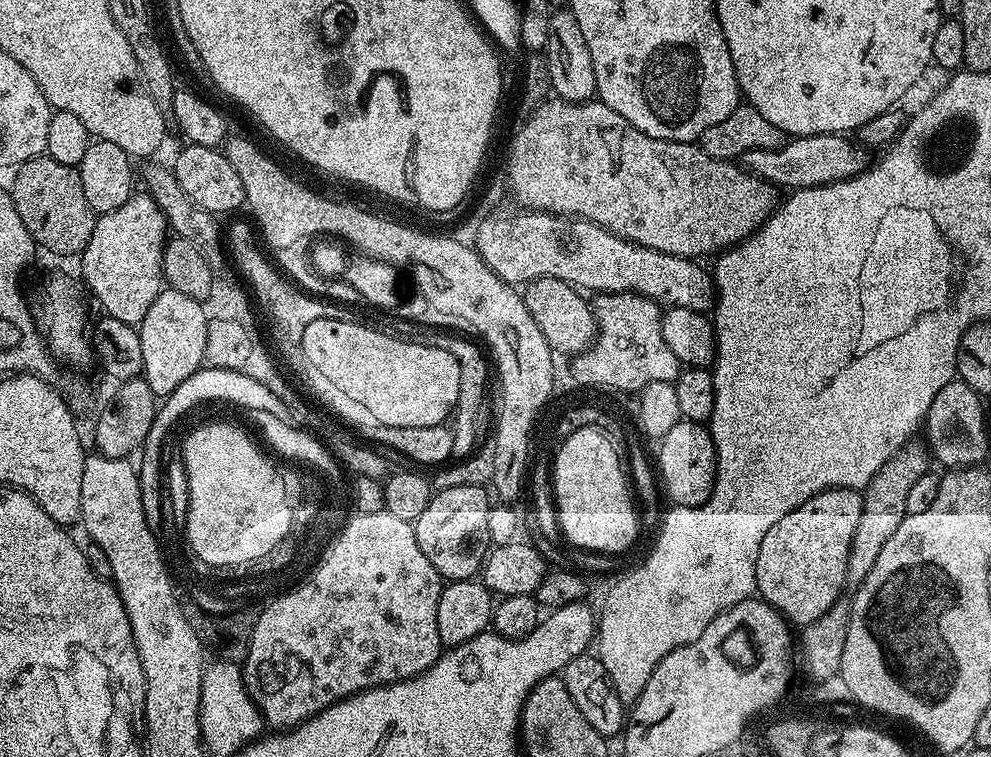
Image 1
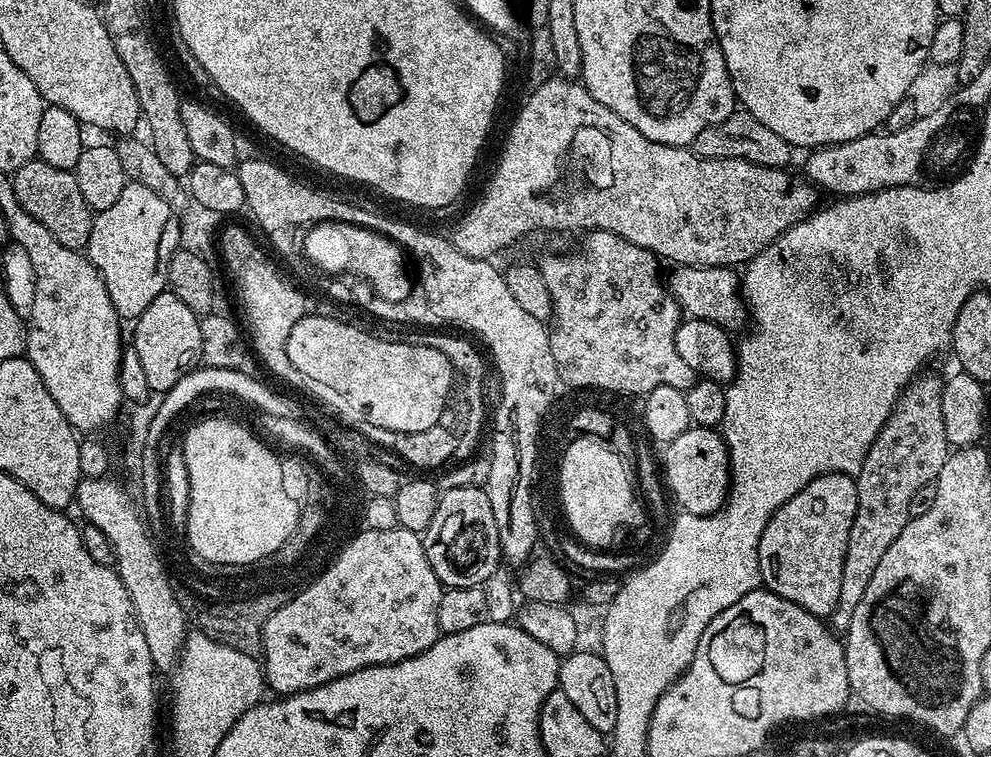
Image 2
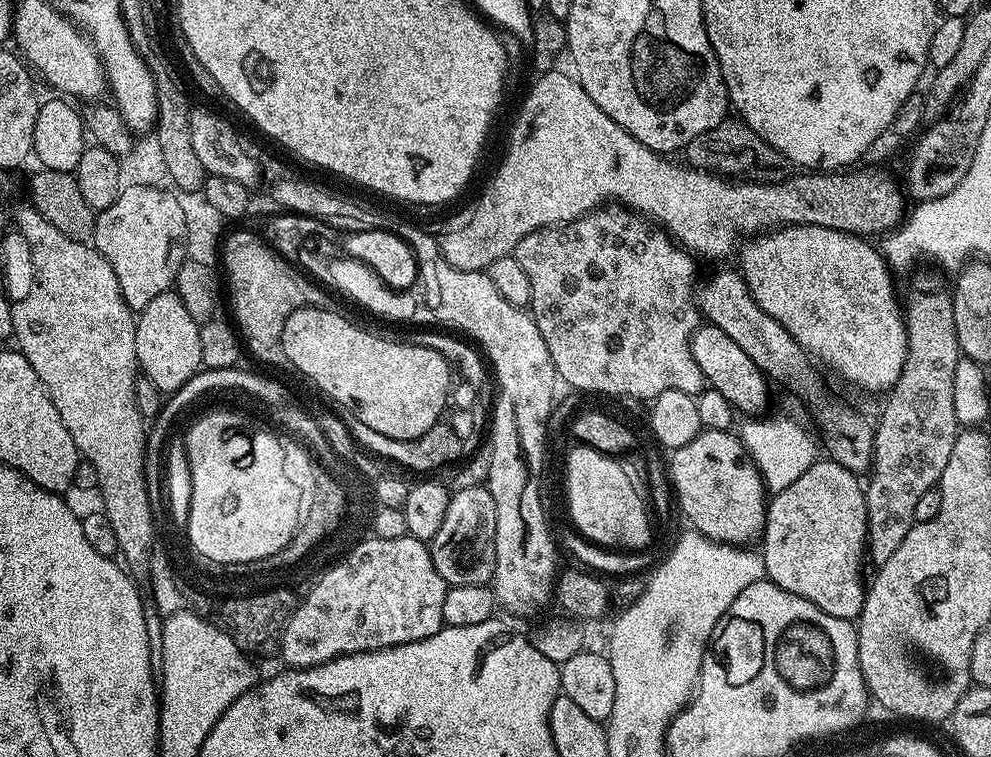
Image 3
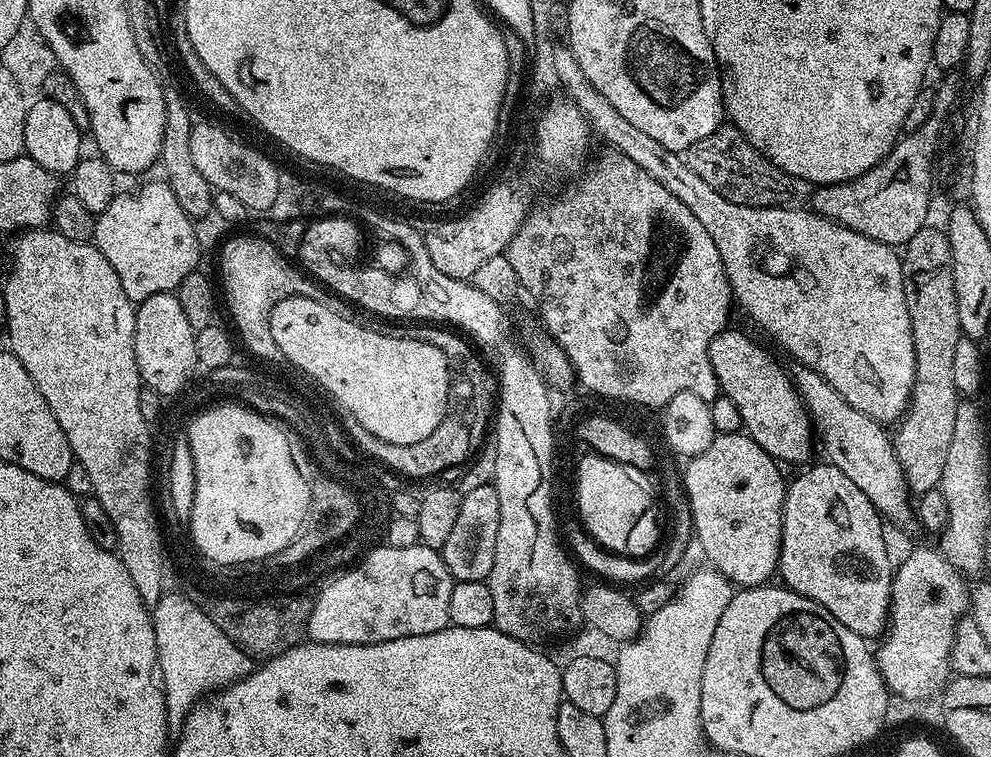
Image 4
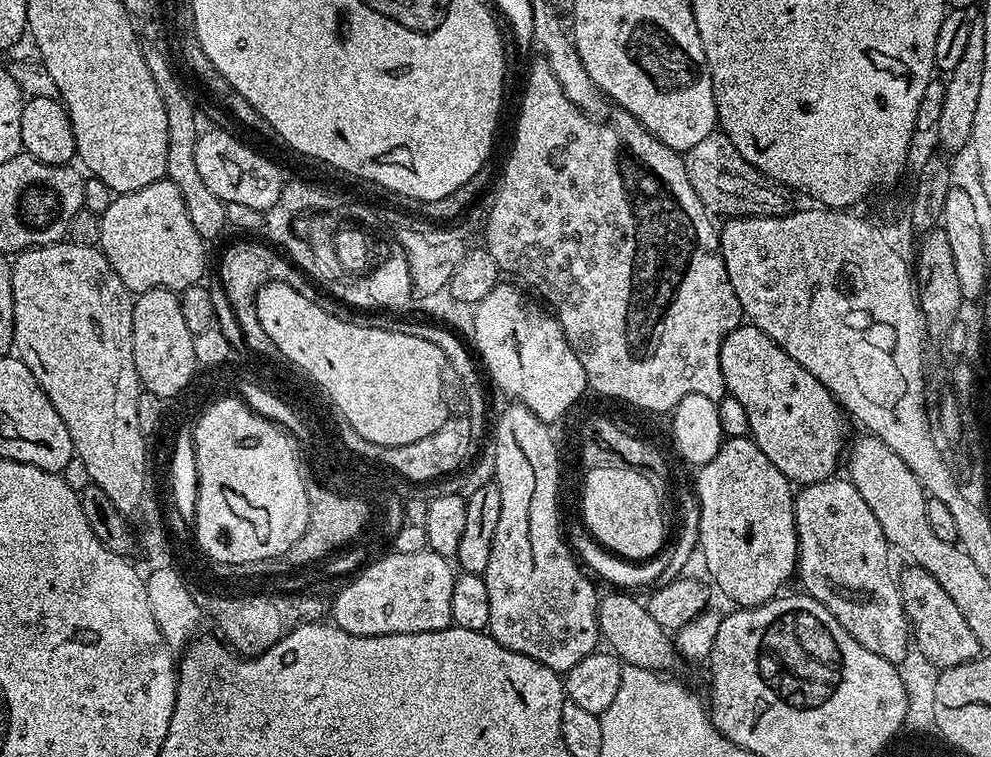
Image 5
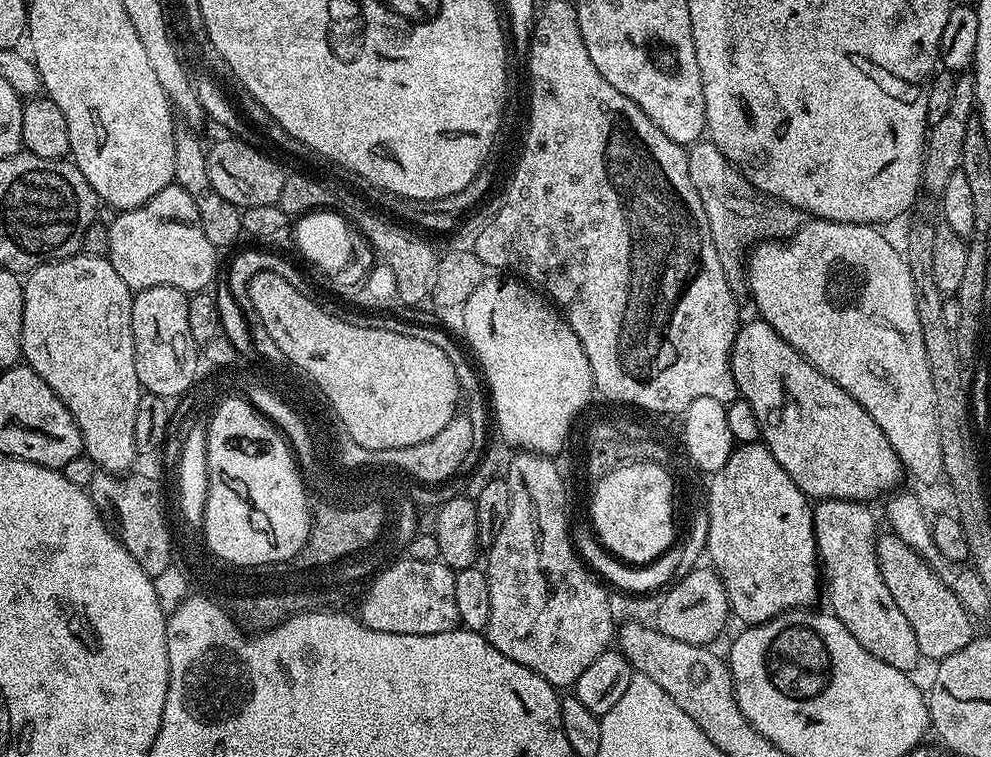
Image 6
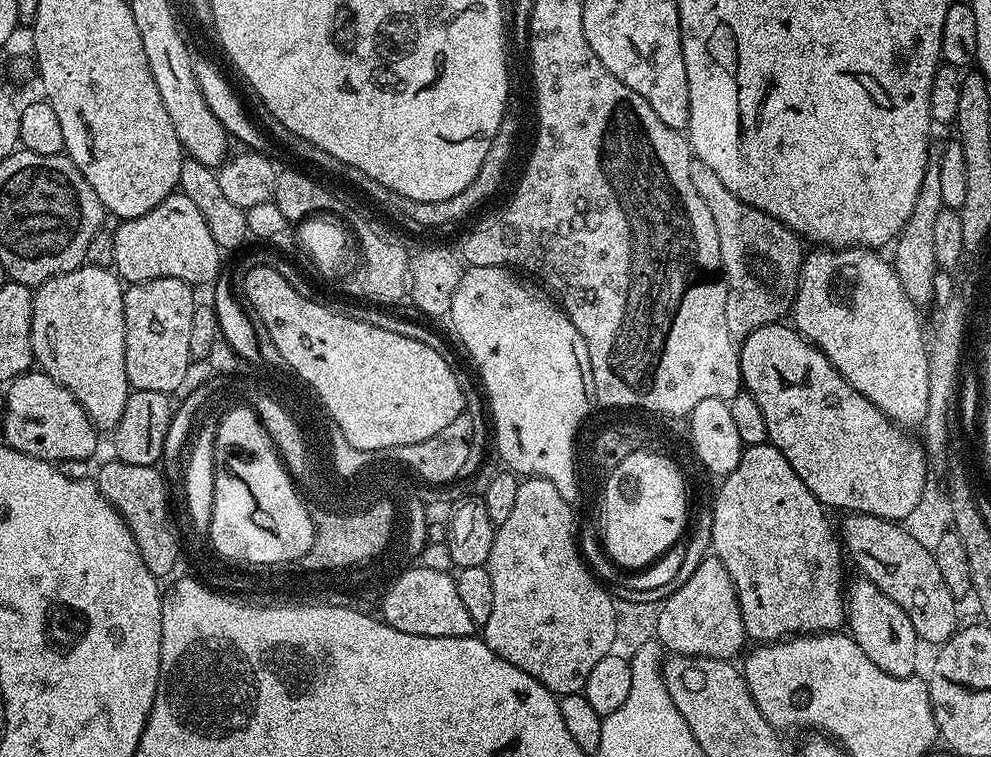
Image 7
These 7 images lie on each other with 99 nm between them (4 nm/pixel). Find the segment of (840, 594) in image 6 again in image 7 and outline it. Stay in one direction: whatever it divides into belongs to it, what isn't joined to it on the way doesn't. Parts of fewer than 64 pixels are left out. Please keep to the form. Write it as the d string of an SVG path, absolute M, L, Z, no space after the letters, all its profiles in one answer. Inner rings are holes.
M863 578L849 583L846 588L846 628L854 642L862 646L862 654L878 666L886 674L894 678L906 678L917 675L916 651L922 648L921 641L916 638L916 631L906 618L906 610L897 606L874 586L874 582ZM849 628L849 629L848 629Z

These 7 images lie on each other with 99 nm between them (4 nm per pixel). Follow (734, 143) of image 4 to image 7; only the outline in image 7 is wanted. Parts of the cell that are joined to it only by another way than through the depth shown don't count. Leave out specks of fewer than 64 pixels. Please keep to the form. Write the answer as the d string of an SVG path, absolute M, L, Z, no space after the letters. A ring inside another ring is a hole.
M693 159L690 174L694 178L694 190L706 202L706 210L714 218L714 230L718 230L720 267L728 287L726 330L739 342L758 330L758 326L783 321L791 313L806 248L794 230L730 194L722 186L722 178L701 160Z

